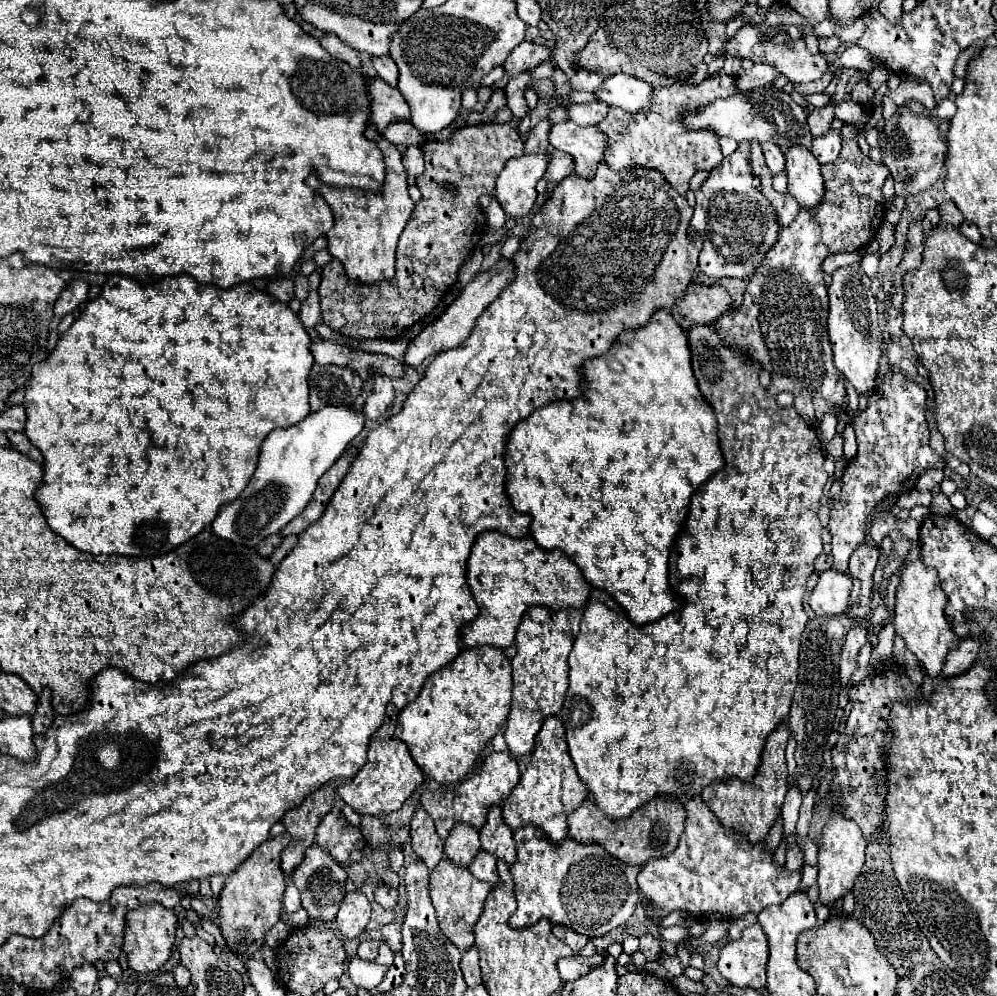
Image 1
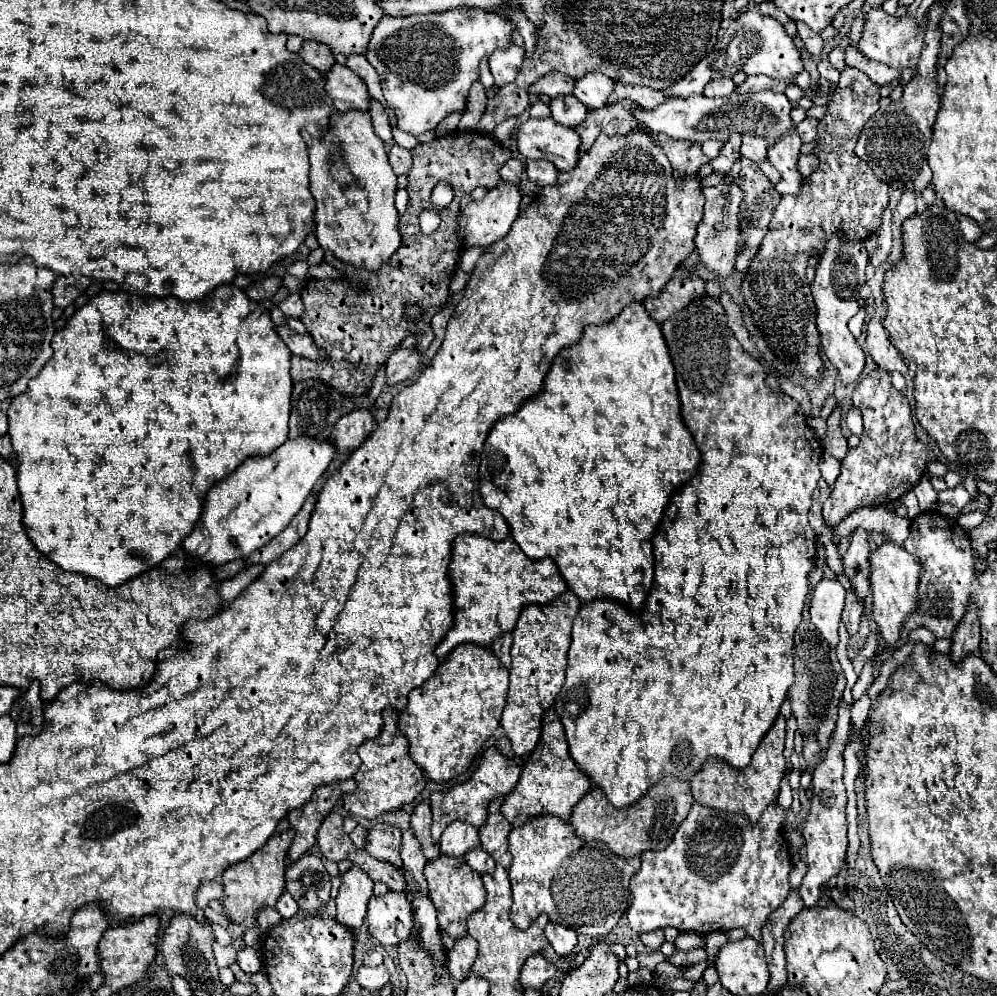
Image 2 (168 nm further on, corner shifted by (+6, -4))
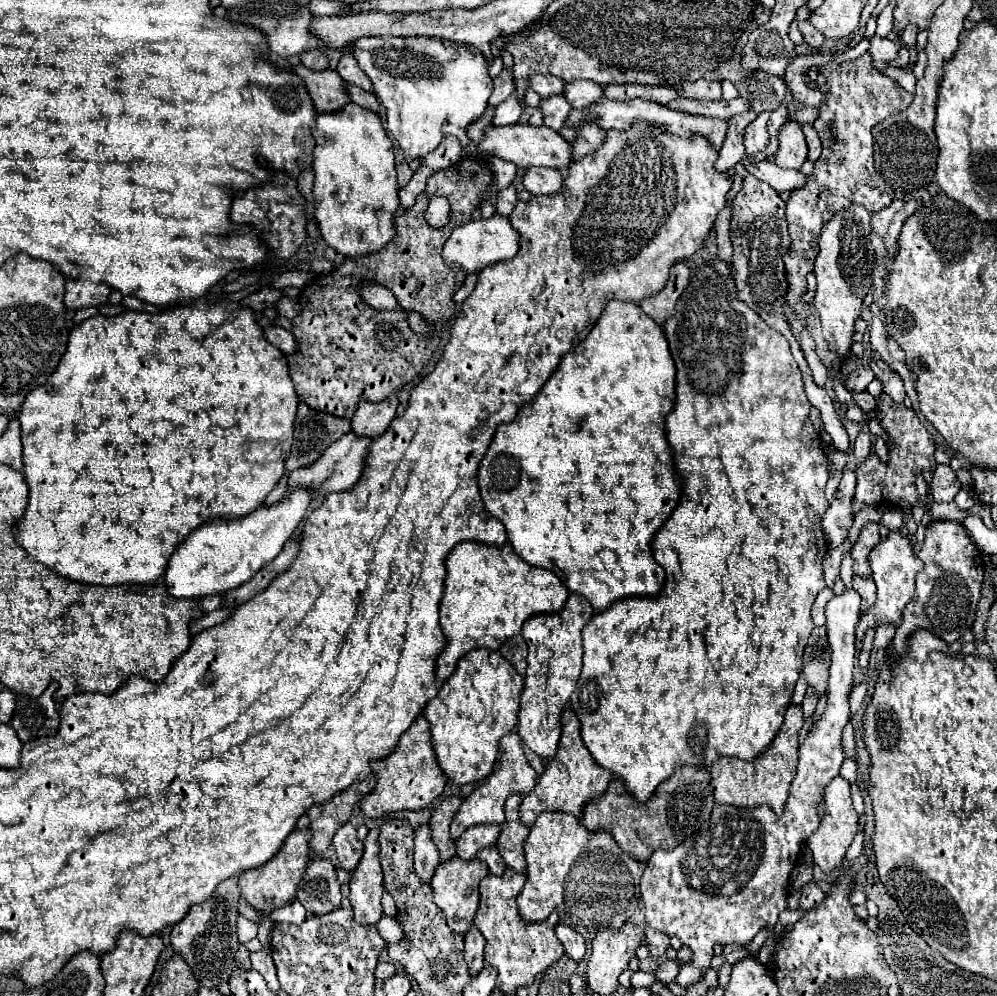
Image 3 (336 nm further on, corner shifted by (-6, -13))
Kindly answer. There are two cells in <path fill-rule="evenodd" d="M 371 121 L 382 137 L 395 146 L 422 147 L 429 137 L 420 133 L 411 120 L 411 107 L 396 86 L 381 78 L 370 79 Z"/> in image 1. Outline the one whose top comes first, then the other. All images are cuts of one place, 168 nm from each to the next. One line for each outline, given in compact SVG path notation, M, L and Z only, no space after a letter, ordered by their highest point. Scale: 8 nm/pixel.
M381 78L370 79L372 100L371 121L382 134L389 124L411 120L411 107L396 86L385 83Z
M398 121L389 124L383 131L382 137L392 145L403 145L403 147L422 147L429 140L429 137L420 133L419 129L410 121Z

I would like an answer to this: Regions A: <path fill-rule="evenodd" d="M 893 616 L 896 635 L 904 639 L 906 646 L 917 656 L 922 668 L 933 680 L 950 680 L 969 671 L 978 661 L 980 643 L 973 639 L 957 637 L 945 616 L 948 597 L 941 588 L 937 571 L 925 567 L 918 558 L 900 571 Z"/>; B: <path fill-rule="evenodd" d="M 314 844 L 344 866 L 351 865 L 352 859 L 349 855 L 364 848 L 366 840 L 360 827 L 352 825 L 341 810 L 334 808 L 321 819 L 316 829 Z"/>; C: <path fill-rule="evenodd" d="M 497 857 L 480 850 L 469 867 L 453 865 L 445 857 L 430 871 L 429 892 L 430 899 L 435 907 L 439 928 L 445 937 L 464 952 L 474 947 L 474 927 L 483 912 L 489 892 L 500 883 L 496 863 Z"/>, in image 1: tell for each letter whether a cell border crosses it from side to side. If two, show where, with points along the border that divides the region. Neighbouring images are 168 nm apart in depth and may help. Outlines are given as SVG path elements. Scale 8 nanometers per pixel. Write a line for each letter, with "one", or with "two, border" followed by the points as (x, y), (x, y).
A: two, border (960, 640), (958, 646), (947, 654), (938, 676), (939, 678)
B: one
C: two, border (468, 868), (476, 878), (486, 881), (492, 886)

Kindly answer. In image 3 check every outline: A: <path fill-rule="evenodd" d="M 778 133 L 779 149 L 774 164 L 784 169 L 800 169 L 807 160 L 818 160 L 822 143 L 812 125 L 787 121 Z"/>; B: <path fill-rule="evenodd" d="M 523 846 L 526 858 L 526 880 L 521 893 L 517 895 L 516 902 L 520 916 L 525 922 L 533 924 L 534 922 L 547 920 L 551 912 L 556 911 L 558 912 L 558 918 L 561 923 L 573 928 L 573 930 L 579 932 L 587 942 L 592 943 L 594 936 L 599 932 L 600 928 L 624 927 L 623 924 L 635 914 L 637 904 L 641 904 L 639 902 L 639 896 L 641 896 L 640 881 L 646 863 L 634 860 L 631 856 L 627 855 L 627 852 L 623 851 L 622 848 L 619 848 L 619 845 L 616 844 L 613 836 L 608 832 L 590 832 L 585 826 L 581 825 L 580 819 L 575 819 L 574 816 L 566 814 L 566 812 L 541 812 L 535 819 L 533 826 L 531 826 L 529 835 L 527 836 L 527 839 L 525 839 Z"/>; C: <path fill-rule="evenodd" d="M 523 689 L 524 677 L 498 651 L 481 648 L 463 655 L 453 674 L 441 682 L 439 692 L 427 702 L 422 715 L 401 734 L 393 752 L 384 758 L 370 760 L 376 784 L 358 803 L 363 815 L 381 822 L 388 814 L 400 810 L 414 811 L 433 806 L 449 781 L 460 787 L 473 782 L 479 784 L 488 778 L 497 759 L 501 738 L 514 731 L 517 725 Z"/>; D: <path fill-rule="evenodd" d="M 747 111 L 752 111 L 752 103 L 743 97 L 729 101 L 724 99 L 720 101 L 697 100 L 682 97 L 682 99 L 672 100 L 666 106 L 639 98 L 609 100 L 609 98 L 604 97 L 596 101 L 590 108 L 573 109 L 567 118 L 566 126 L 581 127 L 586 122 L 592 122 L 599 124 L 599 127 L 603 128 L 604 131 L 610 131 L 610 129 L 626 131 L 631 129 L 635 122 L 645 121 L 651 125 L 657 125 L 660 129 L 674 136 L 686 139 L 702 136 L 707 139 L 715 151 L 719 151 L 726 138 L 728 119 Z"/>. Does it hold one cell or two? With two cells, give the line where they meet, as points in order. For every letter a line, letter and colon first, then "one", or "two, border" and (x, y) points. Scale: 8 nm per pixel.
A: two, border (802, 125), (801, 131), (808, 148), (808, 159)
B: one
C: two, border (422, 714), (428, 723), (430, 742), (436, 762), (448, 781)
D: two, border (666, 106), (689, 113), (727, 119)

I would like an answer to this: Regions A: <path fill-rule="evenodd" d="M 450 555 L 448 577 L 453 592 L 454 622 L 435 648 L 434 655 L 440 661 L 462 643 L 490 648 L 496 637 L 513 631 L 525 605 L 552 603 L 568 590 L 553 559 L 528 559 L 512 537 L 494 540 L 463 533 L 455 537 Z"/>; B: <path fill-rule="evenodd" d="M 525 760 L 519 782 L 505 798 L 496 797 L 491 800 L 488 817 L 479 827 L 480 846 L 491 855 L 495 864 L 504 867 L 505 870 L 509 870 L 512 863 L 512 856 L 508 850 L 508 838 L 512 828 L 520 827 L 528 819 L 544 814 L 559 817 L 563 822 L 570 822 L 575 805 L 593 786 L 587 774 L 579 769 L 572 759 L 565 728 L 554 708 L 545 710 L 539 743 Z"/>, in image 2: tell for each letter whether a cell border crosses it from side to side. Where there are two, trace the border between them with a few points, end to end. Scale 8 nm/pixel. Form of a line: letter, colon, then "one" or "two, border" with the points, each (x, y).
A: one
B: two, border (502, 798), (501, 814), (512, 827)

